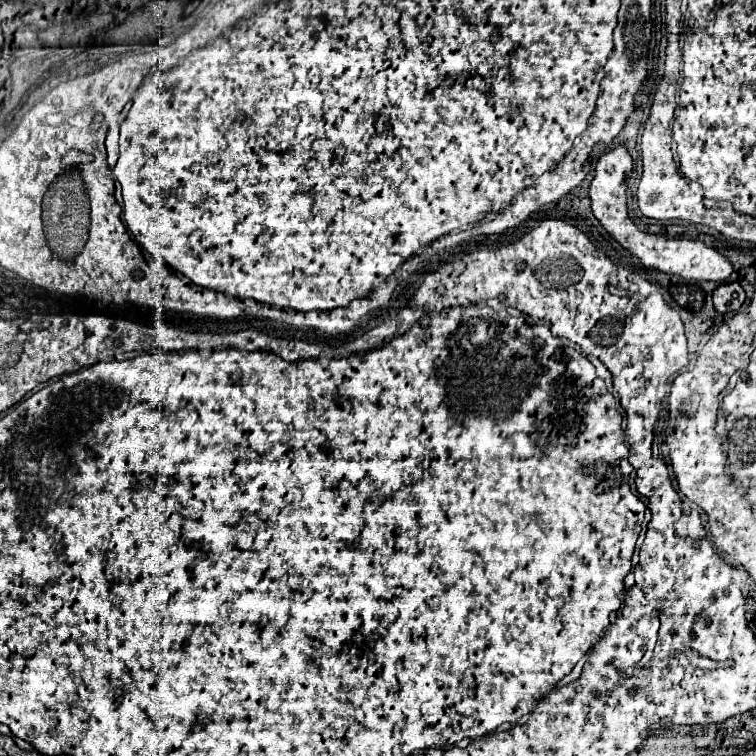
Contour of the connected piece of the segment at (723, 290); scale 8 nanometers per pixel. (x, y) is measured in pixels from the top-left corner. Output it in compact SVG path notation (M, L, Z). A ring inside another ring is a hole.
M737 281L723 283L713 291L713 305L719 313L737 311L743 305L743 301L745 301L745 291Z

